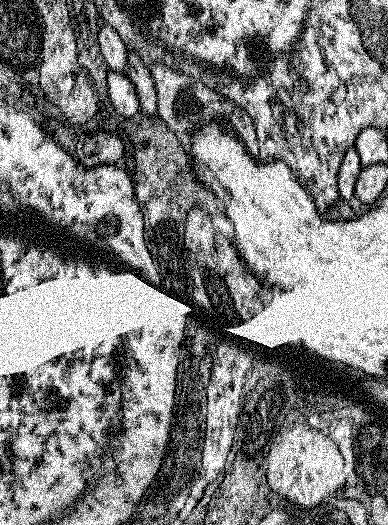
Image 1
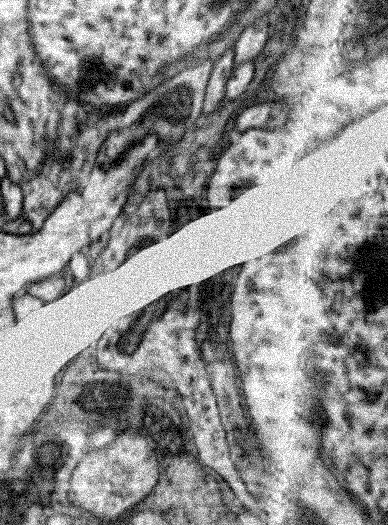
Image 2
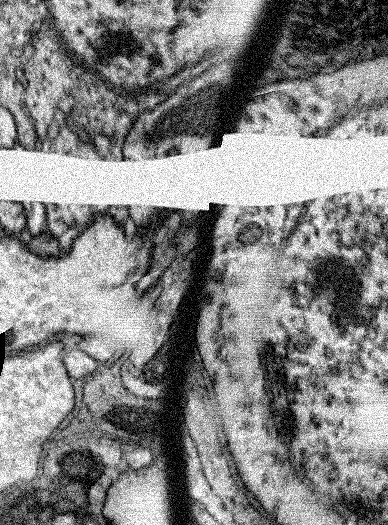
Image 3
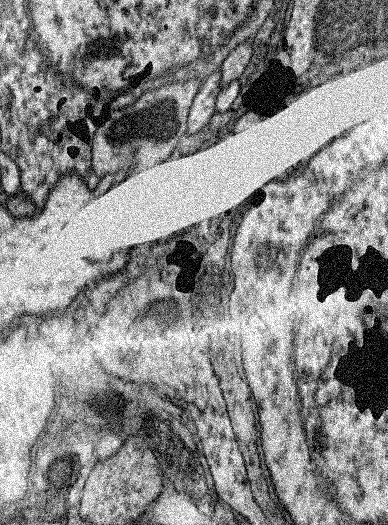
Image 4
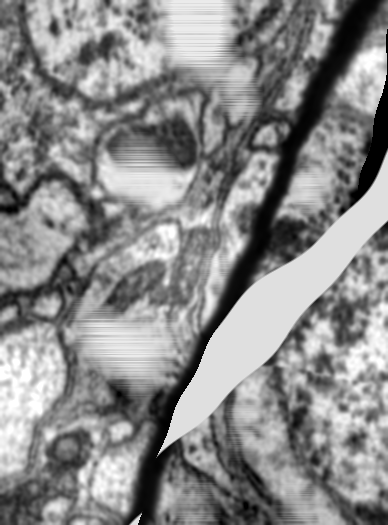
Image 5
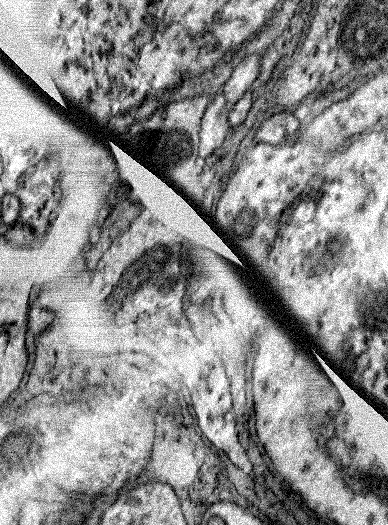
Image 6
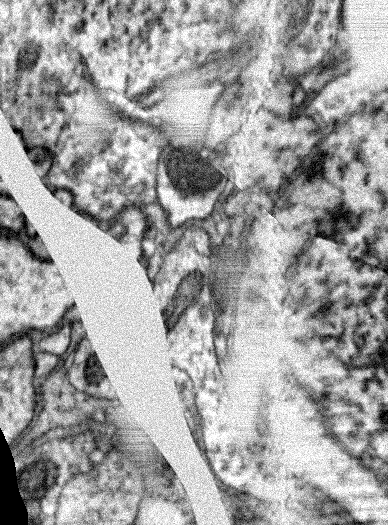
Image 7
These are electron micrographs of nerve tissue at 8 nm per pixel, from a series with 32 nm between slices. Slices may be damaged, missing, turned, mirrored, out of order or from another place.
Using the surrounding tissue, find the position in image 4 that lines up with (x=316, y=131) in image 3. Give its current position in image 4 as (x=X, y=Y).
(x=332, y=201)

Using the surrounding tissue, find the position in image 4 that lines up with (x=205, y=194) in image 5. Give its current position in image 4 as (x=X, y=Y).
(x=215, y=226)

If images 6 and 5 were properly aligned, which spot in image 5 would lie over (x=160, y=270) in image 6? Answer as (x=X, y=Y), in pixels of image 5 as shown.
(x=156, y=283)

